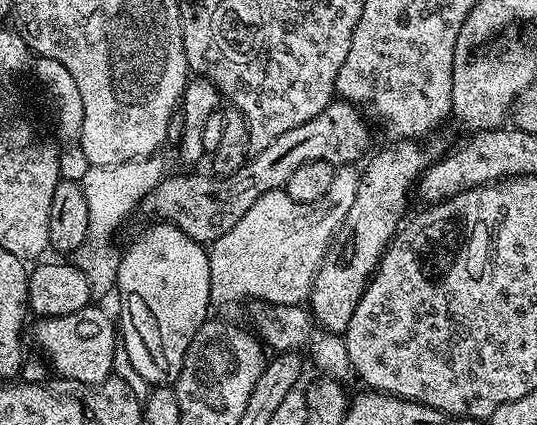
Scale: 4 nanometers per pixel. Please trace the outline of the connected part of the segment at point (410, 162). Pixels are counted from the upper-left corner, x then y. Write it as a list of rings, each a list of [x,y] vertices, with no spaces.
[[[400,139],[386,145],[388,147],[381,148],[379,152],[376,150],[366,160],[367,172],[364,170],[359,176],[359,188],[353,206],[349,208],[349,213],[345,213],[345,221],[341,221],[313,277],[309,310],[311,318],[322,330],[336,333],[347,330],[349,317],[353,317],[353,309],[357,309],[387,244],[395,238],[395,232],[408,214],[407,190],[410,187],[412,190],[418,184],[420,175],[433,162],[433,155],[423,151],[422,142]]]

